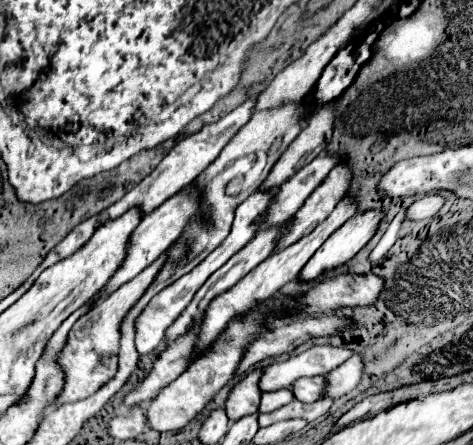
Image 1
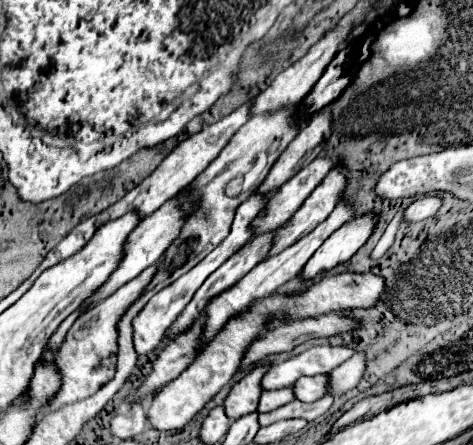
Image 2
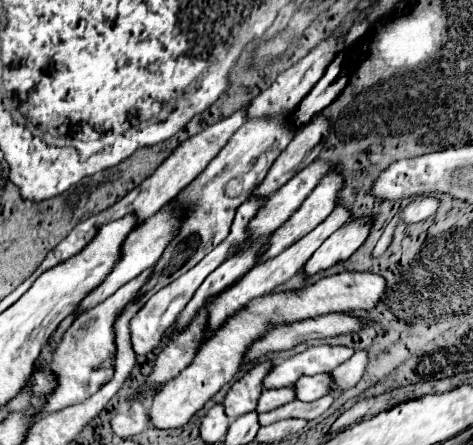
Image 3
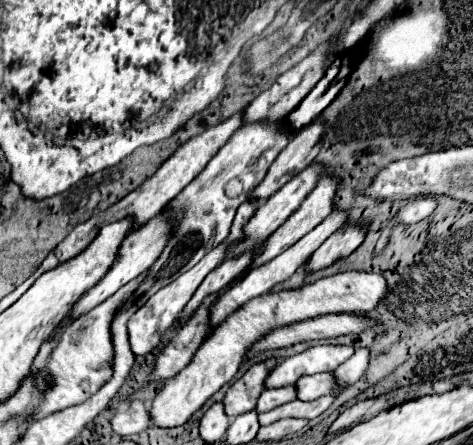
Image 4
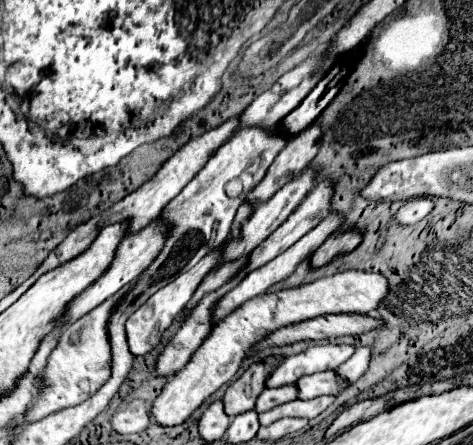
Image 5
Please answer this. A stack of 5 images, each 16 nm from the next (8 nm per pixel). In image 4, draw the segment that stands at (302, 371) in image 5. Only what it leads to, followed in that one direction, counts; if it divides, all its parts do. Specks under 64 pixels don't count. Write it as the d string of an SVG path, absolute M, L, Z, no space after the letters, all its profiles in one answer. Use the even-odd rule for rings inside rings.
M322 344L312 346L296 356L286 358L280 362L272 374L266 378L266 388L280 388L288 384L296 384L296 380L304 374L316 374L316 372L328 372L336 370L342 362L346 362L354 354L352 346L336 346L336 344Z

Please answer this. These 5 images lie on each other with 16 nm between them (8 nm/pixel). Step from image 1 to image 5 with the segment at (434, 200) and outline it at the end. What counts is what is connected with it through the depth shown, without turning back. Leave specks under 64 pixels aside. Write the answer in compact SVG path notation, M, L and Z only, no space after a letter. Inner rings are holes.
M414 198L414 200L408 200L394 216L392 216L392 220L396 222L396 224L414 224L414 222L418 222L418 220L422 220L430 210L432 210L432 206L434 206L434 202L432 202L432 198Z

